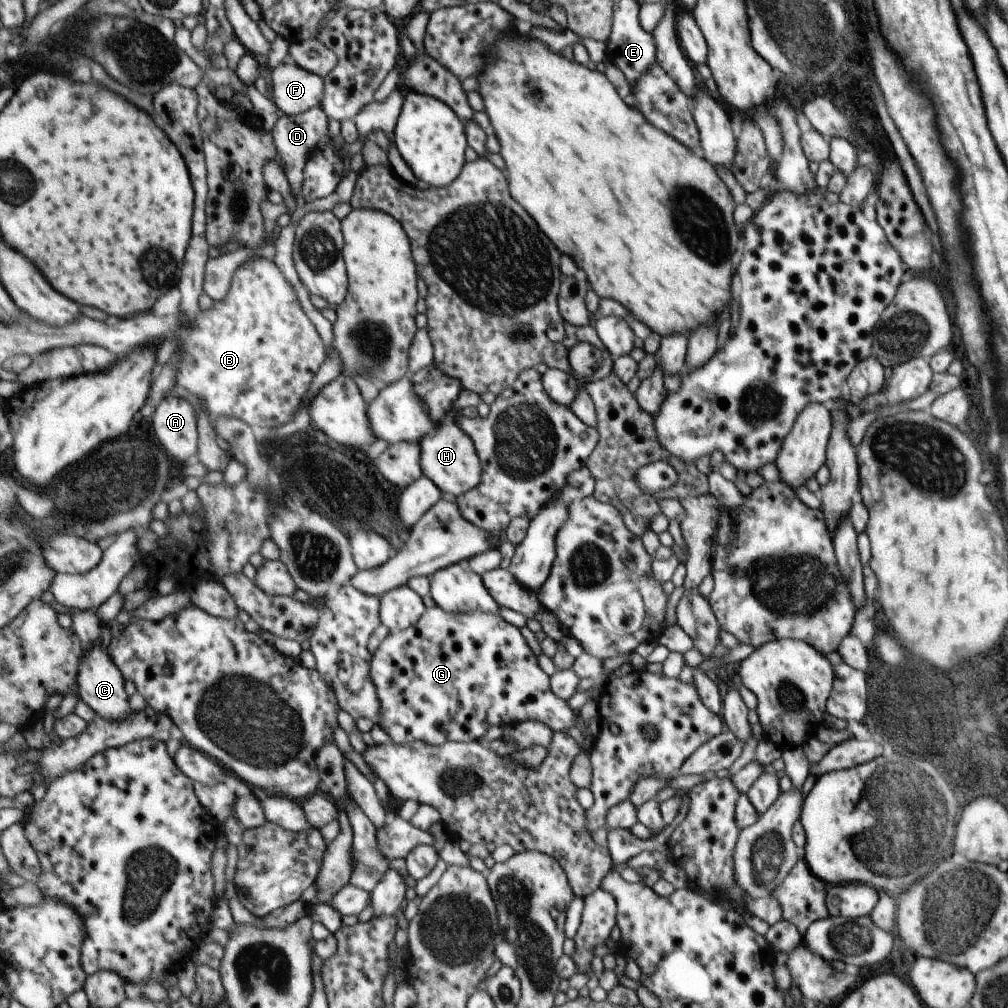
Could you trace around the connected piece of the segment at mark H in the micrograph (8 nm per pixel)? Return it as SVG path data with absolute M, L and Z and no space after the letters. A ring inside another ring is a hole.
M445 413L438 424L443 424L439 432L430 432L417 442L420 450L419 464L422 474L438 486L443 495L456 499L479 484L483 468L473 441L455 424L453 416Z

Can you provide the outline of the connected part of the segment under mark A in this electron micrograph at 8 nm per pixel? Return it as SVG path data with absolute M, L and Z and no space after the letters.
M167 397L153 414L155 436L173 460L190 464L199 450L197 410L181 397Z

